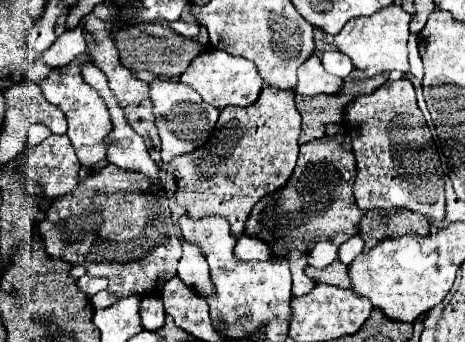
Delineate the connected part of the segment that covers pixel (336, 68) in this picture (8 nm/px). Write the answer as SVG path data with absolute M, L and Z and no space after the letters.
M326 50L322 54L322 64L324 64L324 70L338 76L338 78L346 78L350 72L352 72L352 62L348 56L336 52L336 50Z

